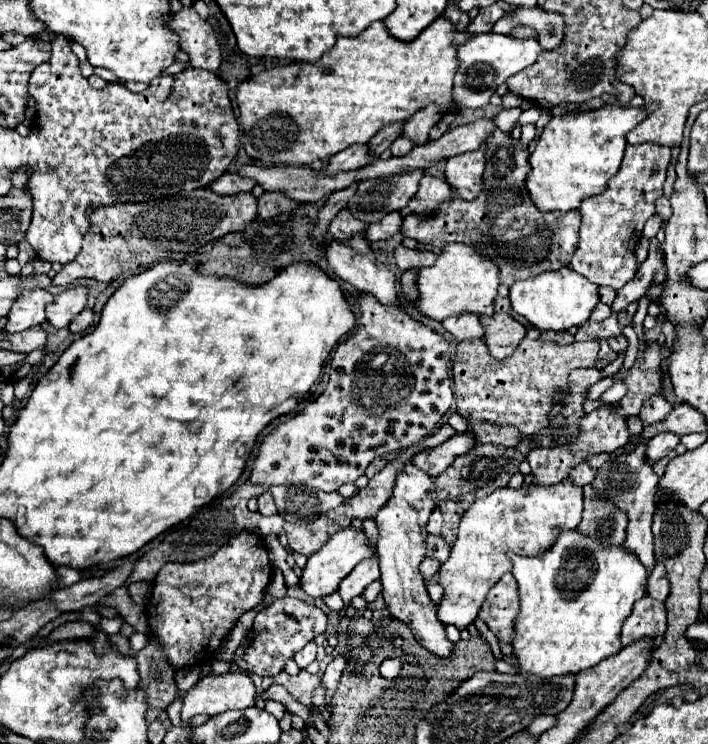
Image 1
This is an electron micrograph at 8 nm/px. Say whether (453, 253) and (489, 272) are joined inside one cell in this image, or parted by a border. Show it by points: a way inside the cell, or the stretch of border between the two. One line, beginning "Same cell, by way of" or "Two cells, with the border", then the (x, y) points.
Same cell, by way of (489, 276)

